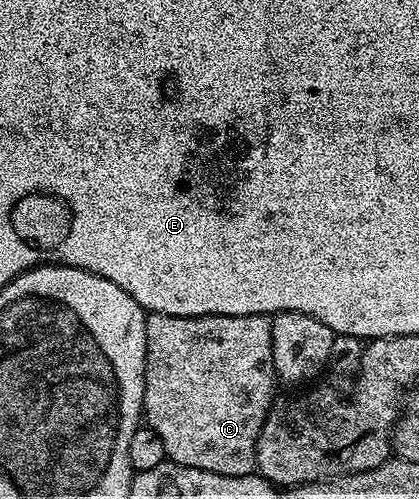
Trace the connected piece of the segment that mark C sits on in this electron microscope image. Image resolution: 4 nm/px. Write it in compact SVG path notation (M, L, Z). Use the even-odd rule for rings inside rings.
M150 313L145 322L147 339L147 361L145 362L145 394L143 395L143 416L146 427L151 428L161 438L165 446L167 460L172 464L189 466L197 470L209 470L213 474L226 476L250 476L256 471L255 447L261 434L261 426L276 399L275 384L277 377L273 366L273 334L271 333L271 316L245 314L244 316L166 316Z

